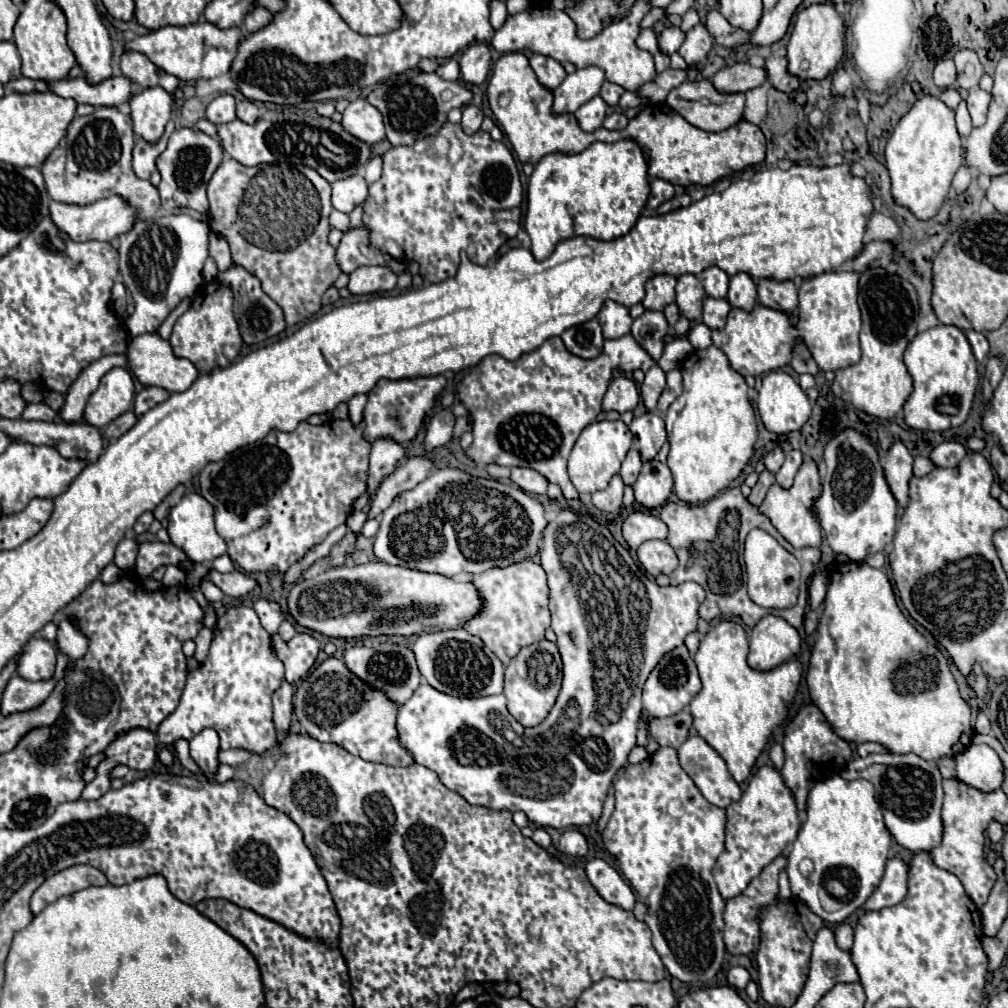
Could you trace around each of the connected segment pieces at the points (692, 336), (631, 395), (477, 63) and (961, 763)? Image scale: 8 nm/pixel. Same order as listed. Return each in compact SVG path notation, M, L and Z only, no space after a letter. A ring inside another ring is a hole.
M695 324L689 334L687 334L687 340L693 344L695 350L703 350L703 348L709 348L713 344L711 340L711 330L705 326L705 324Z
M615 378L611 380L605 396L603 396L603 412L611 412L617 410L619 414L627 412L627 410L635 410L639 402L639 392L633 380L629 378Z
M471 44L461 60L461 74L463 80L469 84L483 84L489 76L489 64L491 64L491 48L487 44Z
M987 744L967 746L959 756L955 756L955 762L957 778L981 792L993 792L1001 788L1005 780L1005 766L997 752Z

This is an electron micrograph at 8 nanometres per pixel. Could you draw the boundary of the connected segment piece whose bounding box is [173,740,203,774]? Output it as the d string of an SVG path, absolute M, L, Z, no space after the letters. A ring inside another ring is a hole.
M177 740L173 746L175 746L175 752L177 752L179 762L181 762L187 770L191 770L193 774L203 774L201 768L193 762L193 758L189 758L189 744L187 744L187 740Z

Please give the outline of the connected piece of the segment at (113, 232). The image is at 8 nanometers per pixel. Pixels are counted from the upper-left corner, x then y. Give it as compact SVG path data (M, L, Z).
M119 196L103 198L103 200L97 200L95 204L87 204L87 206L51 202L49 210L51 210L53 224L61 232L65 232L73 242L87 242L87 240L107 240L109 242L109 240L117 238L119 234L129 232L133 228L133 224L137 222L135 210Z

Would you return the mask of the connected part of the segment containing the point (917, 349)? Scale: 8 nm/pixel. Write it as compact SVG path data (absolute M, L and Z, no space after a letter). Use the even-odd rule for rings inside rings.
M939 324L919 332L905 350L905 366L913 378L913 394L903 408L907 426L915 430L945 432L967 420L979 384L979 372L973 350L957 326Z

